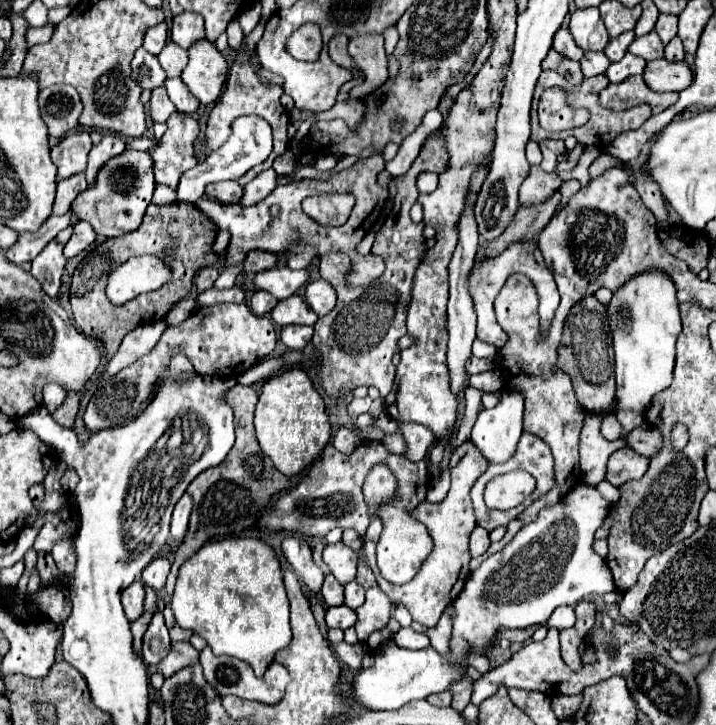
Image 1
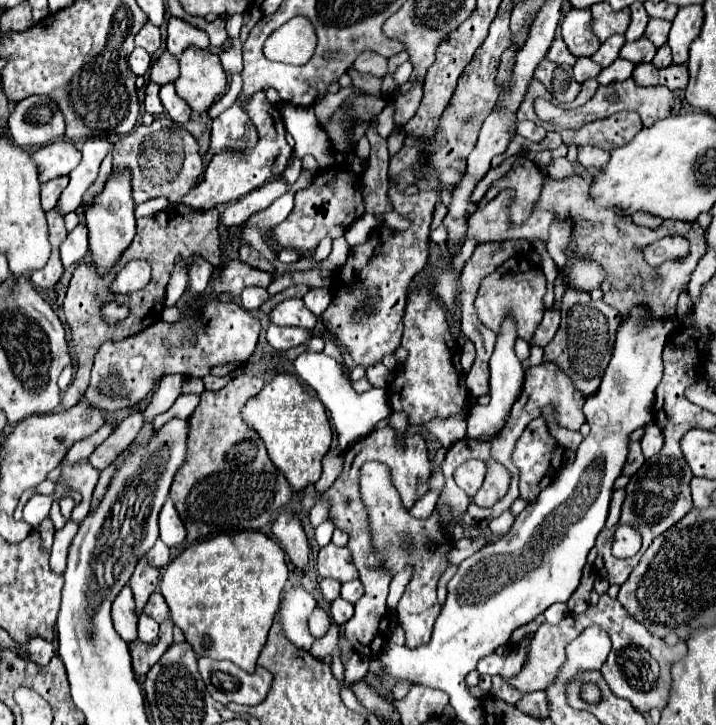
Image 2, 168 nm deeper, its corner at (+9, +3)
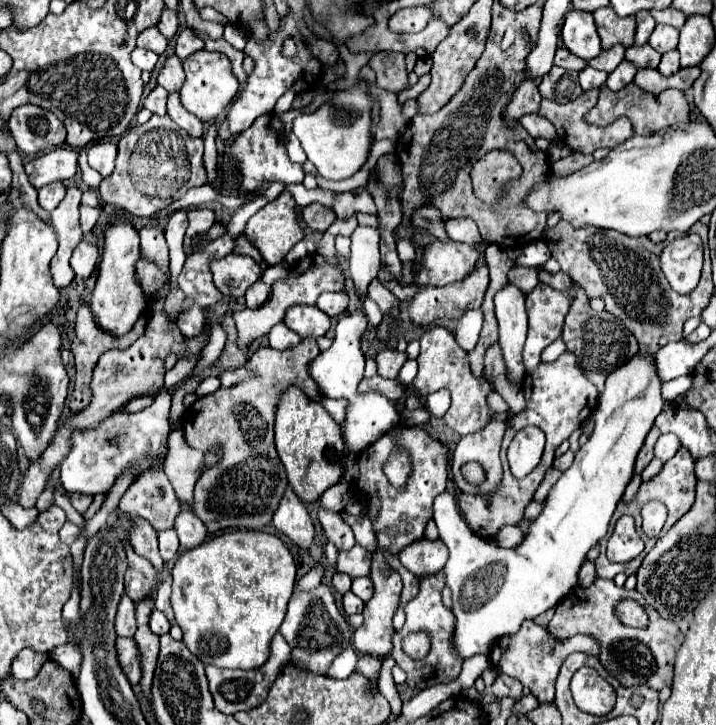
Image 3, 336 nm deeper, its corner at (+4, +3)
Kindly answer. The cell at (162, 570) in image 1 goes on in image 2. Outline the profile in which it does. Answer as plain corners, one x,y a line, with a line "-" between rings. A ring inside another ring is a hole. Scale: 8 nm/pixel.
158,539
156,541
156,545
146,553
146,559
154,565
154,567
166,567
168,565
168,561
170,561
170,551
168,551
168,547

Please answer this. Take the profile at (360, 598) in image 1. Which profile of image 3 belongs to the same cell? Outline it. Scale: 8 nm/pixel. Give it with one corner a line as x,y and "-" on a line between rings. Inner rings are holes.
357,577
357,579
353,579
351,591
367,603
373,597
373,581
371,581
371,577

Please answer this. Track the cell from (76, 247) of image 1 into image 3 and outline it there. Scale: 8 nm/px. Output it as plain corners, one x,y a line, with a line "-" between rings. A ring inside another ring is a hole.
83,239
71,257
71,267
75,271
75,277
89,279
97,269
97,265
99,265
99,249

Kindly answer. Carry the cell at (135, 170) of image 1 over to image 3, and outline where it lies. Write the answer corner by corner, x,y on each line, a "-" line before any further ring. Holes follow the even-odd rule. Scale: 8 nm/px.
115,221
109,225
103,233
105,237
105,247
103,247
103,257
99,265
99,277
95,283
95,289
91,293
91,313
95,323
105,329
107,333
121,337
131,327
135,321
147,311
147,301
149,297
143,293
137,277
135,277
135,263
139,261
139,233
133,229
129,221

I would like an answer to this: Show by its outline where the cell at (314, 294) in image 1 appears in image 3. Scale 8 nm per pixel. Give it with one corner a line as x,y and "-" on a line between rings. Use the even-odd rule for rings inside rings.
339,291
339,293
323,293
317,301
317,307
321,311
325,311
329,317
337,317
341,313
347,311
347,305
349,305
349,297
345,291

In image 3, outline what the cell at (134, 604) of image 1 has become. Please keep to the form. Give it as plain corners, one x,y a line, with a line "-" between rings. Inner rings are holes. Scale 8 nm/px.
123,595
119,609
117,609
117,619
115,619
117,637
133,637
135,629
137,629
135,627
135,605
127,595

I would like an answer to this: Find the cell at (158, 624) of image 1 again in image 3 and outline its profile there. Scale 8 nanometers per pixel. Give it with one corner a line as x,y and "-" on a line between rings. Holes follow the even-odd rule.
153,609
149,625
151,625
151,631
153,631
155,635
163,635
163,633
169,633
169,627
171,627
169,619
167,619
167,617
165,617
165,615
163,615
159,609

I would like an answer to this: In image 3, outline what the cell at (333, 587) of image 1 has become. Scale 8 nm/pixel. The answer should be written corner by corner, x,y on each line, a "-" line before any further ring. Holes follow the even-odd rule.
335,573
335,577
333,577
333,587
341,593
341,595
345,595
349,589
351,589
351,577
349,575
343,575
343,573

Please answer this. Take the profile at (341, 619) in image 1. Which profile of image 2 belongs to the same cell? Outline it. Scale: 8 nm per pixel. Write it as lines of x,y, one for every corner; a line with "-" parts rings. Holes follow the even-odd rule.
338,597
336,601
330,603
330,617
338,625
344,625
352,617
352,613
354,613
354,605
350,605
348,601
344,601
342,597

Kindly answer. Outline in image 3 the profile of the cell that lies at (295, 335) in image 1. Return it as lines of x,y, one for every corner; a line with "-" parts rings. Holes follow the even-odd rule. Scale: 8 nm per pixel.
277,323
269,331
267,337
269,337
269,345
273,349
289,349
289,347
293,347
293,345
297,345
301,341
301,337
295,331
291,331
289,327
285,327
283,323

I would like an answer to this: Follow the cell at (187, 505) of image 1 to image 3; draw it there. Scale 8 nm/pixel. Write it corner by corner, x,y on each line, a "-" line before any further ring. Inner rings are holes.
181,511
177,515
175,531
179,535
181,547
185,547
185,549
195,549
207,539
207,527
191,511

